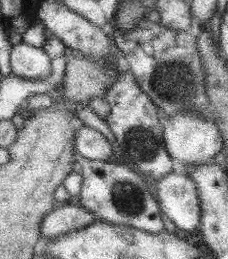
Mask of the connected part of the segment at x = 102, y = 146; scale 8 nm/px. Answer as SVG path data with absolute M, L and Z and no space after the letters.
M79 125L76 129L76 140L74 140L75 151L84 158L90 160L101 160L108 162L114 157L110 141L96 129Z

